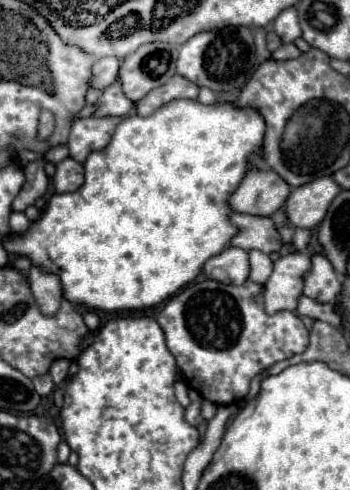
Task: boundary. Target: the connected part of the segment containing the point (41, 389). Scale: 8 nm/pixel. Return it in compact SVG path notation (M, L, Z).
M50 374L36 376L36 378L34 378L34 388L36 388L36 392L38 392L40 396L46 396L46 394L50 394L50 392L54 390L54 382L52 382Z

